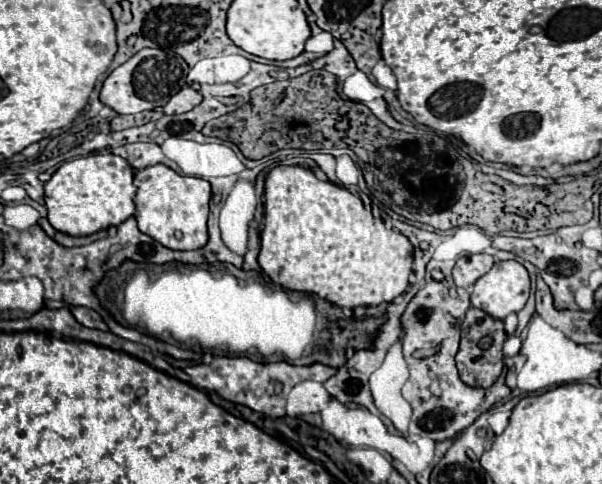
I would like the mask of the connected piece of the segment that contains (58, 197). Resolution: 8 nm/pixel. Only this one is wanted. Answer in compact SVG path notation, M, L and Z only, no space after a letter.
M90 153L60 165L60 169L44 185L48 221L54 229L68 235L92 235L110 225L120 225L134 215L136 187L132 183L134 169L126 159L112 153Z

